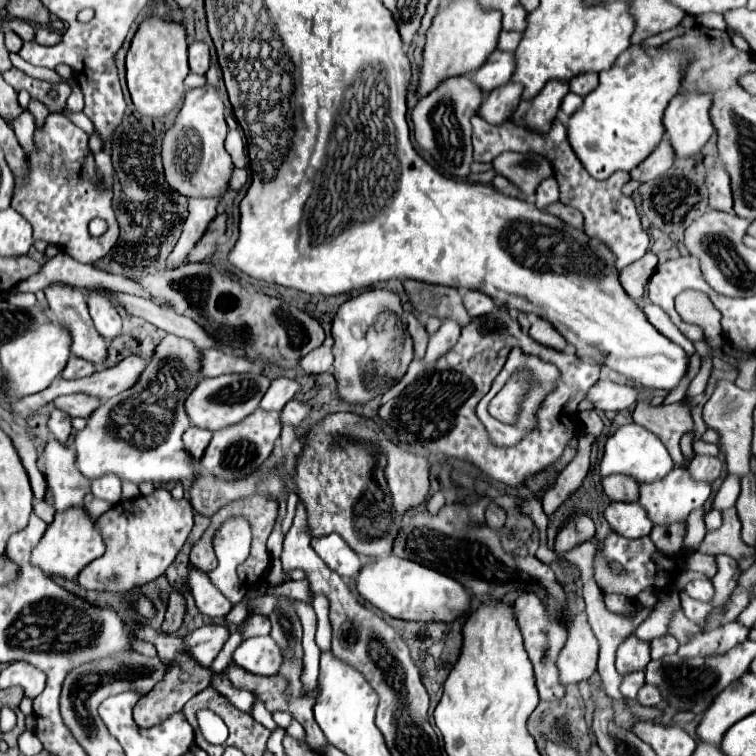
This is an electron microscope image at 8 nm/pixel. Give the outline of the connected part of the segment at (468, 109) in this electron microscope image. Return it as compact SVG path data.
M461 74L457 78L447 78L431 94L421 98L411 112L415 140L423 150L427 150L443 172L455 178L467 178L473 164L473 146L471 146L471 114L479 110L483 102L483 92L471 80L471 74Z

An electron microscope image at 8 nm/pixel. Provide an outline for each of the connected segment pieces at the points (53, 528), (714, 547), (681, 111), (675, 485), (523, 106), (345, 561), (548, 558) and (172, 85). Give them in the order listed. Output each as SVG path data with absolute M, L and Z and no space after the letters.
M71 508L63 514L55 514L55 520L49 524L43 538L31 552L31 564L37 566L39 570L43 570L43 574L47 574L49 578L71 582L77 578L77 574L87 564L91 564L95 558L103 556L103 552L105 552L103 538L93 528L93 522L85 516L83 508Z
M727 508L727 510L723 510L723 526L707 532L699 550L705 554L713 554L713 556L727 554L731 558L753 556L755 548L751 548L751 546L745 548L739 534L741 534L741 522L737 518L737 510Z
M685 92L677 94L663 116L663 124L677 158L697 154L715 134L709 118L713 94Z
M685 466L673 468L665 478L657 482L647 482L639 486L639 504L647 510L653 524L671 524L679 520L687 520L689 512L703 506L711 494L711 484L707 482L693 482L691 472Z
M549 80L545 88L531 100L521 100L511 120L531 126L537 132L547 132L551 128L551 122L557 116L557 110L569 92L567 82L561 80Z
M329 534L321 538L311 540L311 548L317 552L317 556L339 576L343 578L357 578L361 570L361 558L339 538L339 534Z
M545 538L545 544L543 544L543 542L539 544L539 550L535 552L535 556L537 556L541 562L545 562L545 564L549 564L549 562L557 560L557 554L547 546L547 538Z
M147 18L145 22L141 22L127 52L127 86L135 110L151 118L167 116L185 96L183 80L187 74L189 64L185 26L175 22L169 24L159 18Z

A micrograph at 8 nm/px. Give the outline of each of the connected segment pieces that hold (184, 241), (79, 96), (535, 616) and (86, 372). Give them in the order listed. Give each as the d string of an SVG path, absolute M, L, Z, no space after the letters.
M191 198L189 200L189 216L185 220L181 238L175 244L175 250L171 252L171 256L167 260L167 266L185 264L185 256L197 244L197 240L203 236L209 222L215 218L217 204L219 204L219 198Z
M73 80L73 92L71 92L69 100L67 100L67 110L69 112L83 110L83 92L81 92L81 88L79 88L79 84L75 80Z
M535 594L519 596L515 600L515 604L513 604L513 612L515 612L517 624L519 624L521 636L523 636L525 650L529 654L529 660L531 660L533 668L535 668L535 682L537 682L539 696L543 700L557 700L557 698L561 698L565 694L565 688L559 684L555 660L557 660L559 650L563 648L563 644L567 640L567 628L559 622L559 618L555 618L555 616L545 612L545 606L541 604L541 600Z
M71 356L61 376L67 378L67 380L75 380L75 378L87 378L87 376L91 376L93 372L95 372L95 366L91 366L91 362L85 362L85 360L81 360L81 358Z

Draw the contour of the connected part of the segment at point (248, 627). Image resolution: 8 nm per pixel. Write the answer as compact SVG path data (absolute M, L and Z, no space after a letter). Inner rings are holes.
M252 615L243 620L243 624L239 626L239 632L241 632L241 638L249 638L249 636L263 636L263 634L269 634L271 630L271 624L267 617L262 615Z

